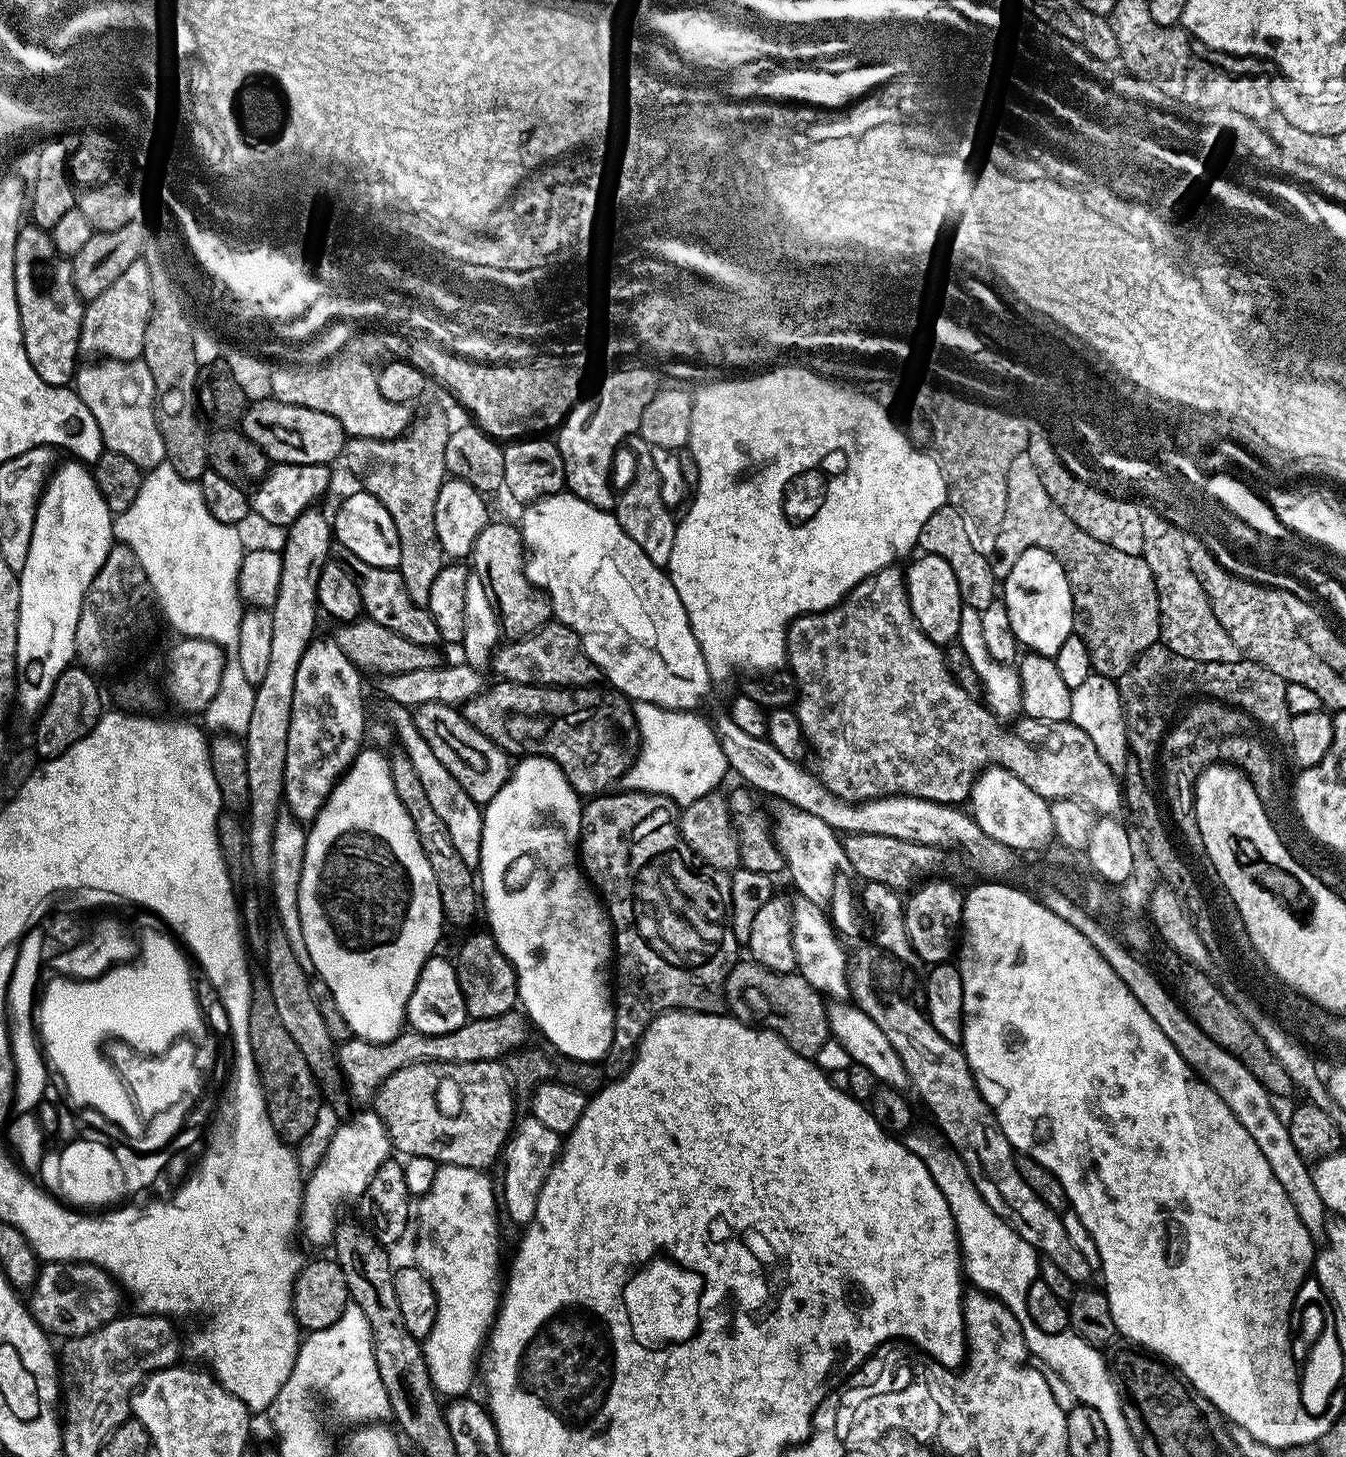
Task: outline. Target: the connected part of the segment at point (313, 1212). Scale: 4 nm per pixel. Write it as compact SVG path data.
M360 1110L356 1118L344 1124L332 1136L328 1144L328 1153L320 1160L320 1165L304 1182L304 1201L300 1207L299 1235L312 1248L320 1248L323 1244L331 1245L336 1235L336 1226L340 1212L340 1204L347 1200L356 1200L365 1195L370 1186L370 1178L378 1174L378 1166L382 1166L390 1158L393 1151L392 1141L384 1123L374 1110Z

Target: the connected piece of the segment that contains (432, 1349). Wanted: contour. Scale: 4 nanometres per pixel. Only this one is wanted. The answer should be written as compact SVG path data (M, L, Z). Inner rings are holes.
M440 1164L433 1174L414 1216L420 1219L424 1237L416 1244L415 1263L430 1278L436 1291L438 1314L430 1334L422 1341L428 1373L437 1393L444 1398L464 1398L472 1388L472 1368L477 1367L482 1345L496 1318L502 1299L502 1268L500 1272L500 1224L496 1221L498 1192L492 1189L487 1171L453 1164Z

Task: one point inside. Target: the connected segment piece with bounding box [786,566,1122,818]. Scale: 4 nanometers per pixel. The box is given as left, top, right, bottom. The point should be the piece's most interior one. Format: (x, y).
(877, 705)

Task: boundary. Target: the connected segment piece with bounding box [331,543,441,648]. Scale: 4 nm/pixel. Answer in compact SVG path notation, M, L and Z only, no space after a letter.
M338 543L332 545L331 559L342 565L354 578L354 582L358 586L358 594L362 594L367 619L378 622L382 626L386 626L386 630L394 630L398 634L402 634L402 638L410 638L410 642L418 642L427 648L441 643L438 626L434 626L434 618L428 613L427 607L412 601L406 590L406 582L402 582L397 569L370 566L366 562L362 562L362 558L350 554L350 550L346 550L346 546Z

